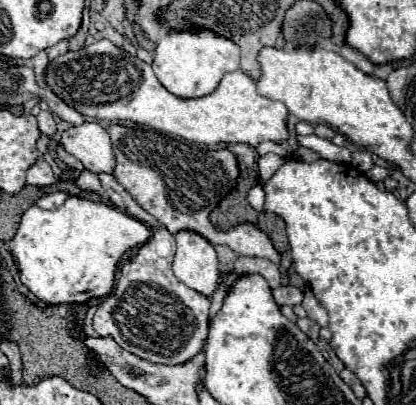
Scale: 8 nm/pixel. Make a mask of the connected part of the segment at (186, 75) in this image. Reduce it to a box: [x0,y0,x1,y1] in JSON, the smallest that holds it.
[152,31,238,99]

